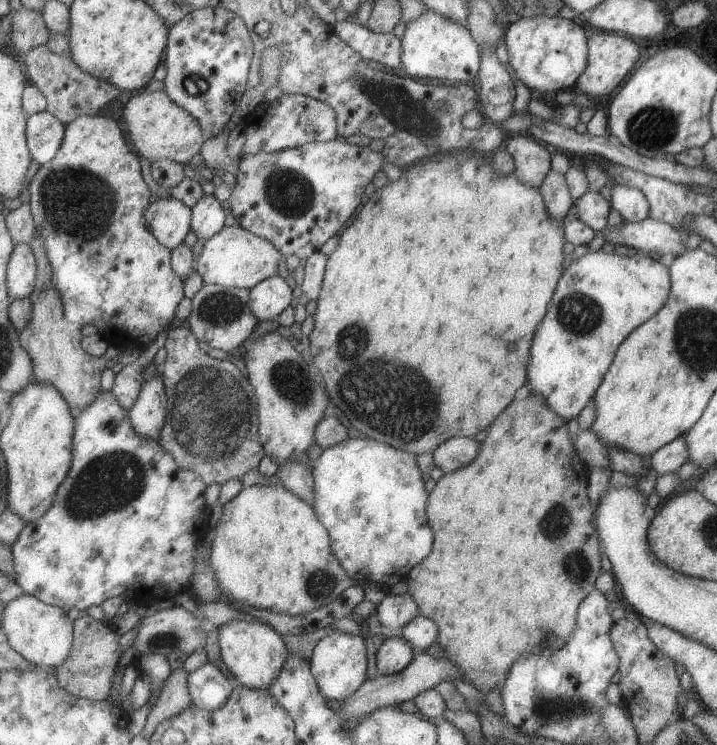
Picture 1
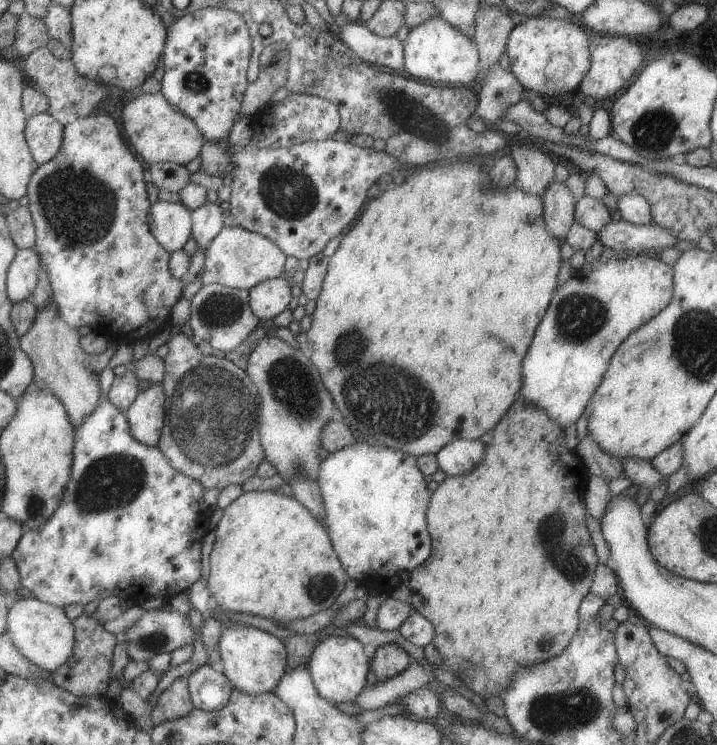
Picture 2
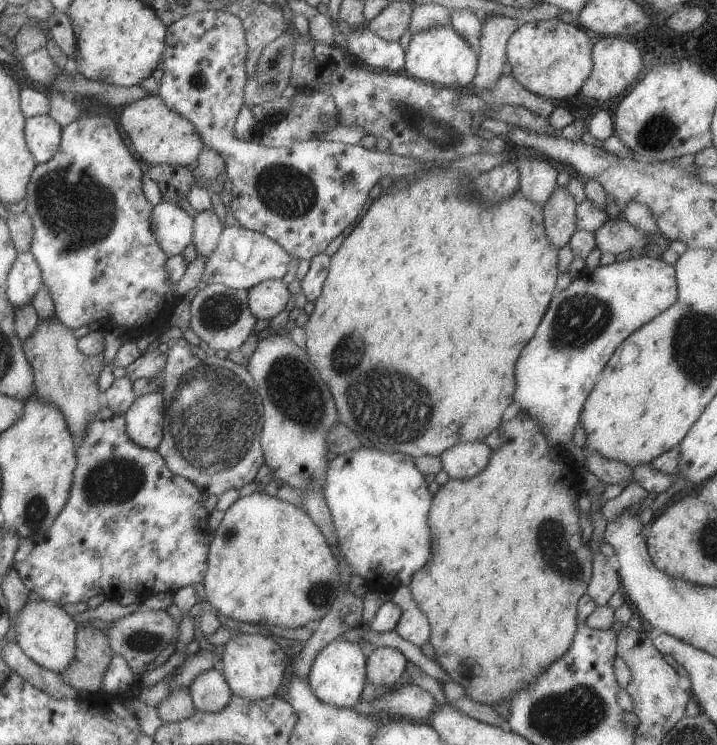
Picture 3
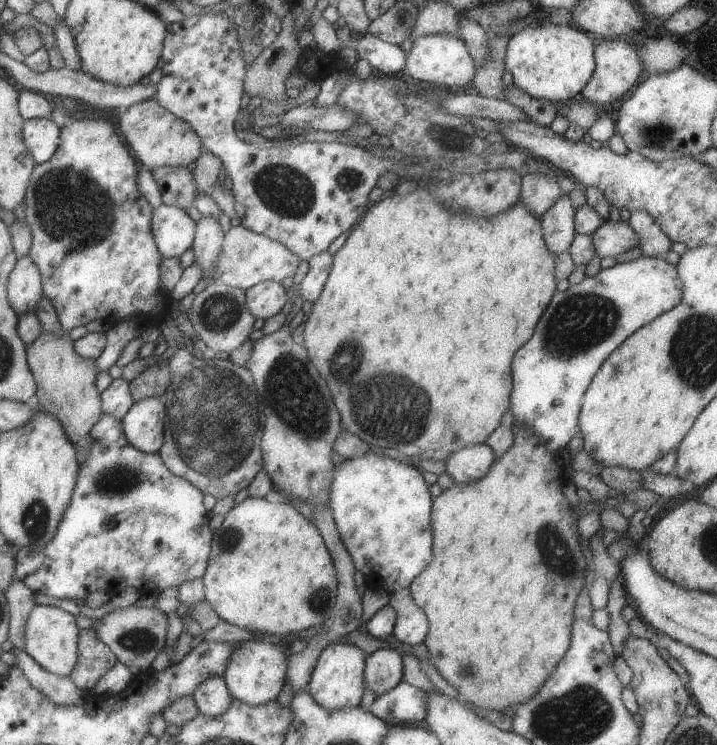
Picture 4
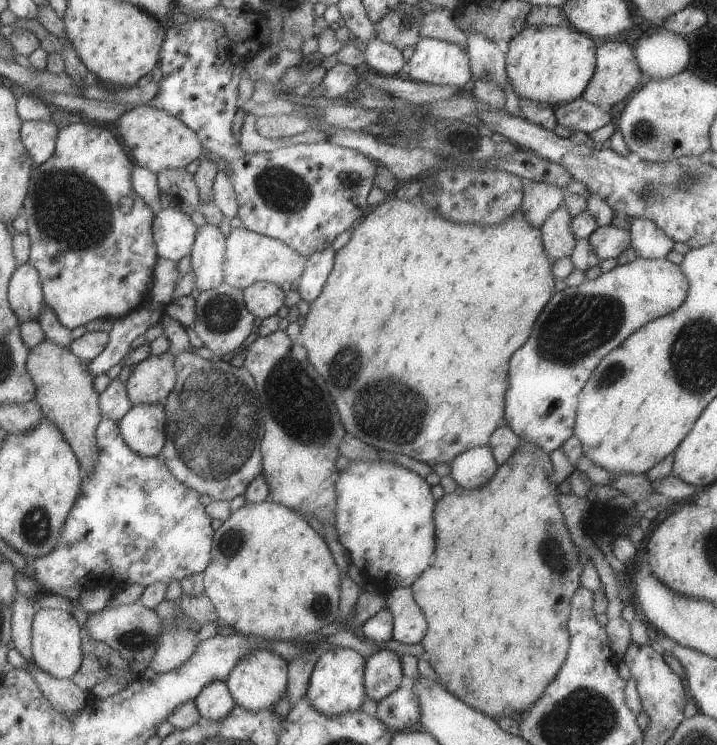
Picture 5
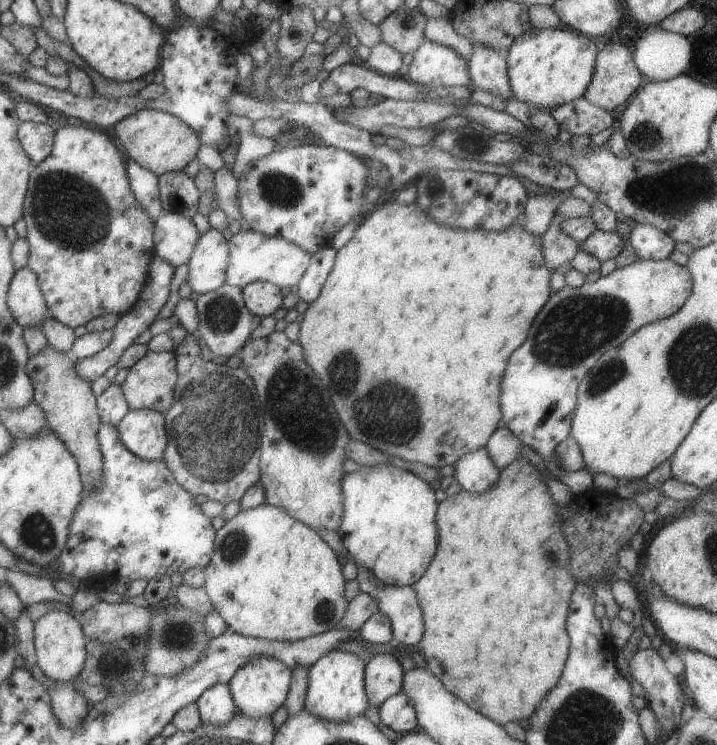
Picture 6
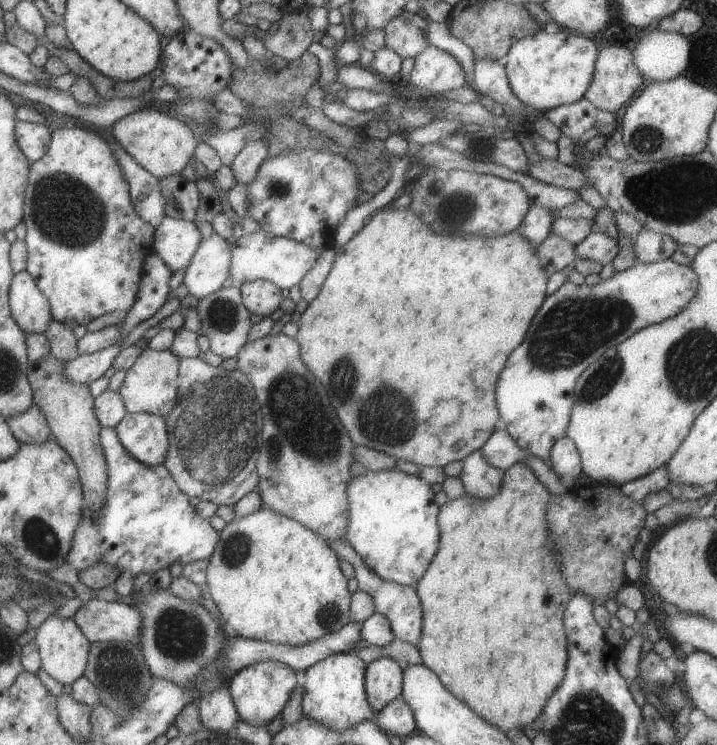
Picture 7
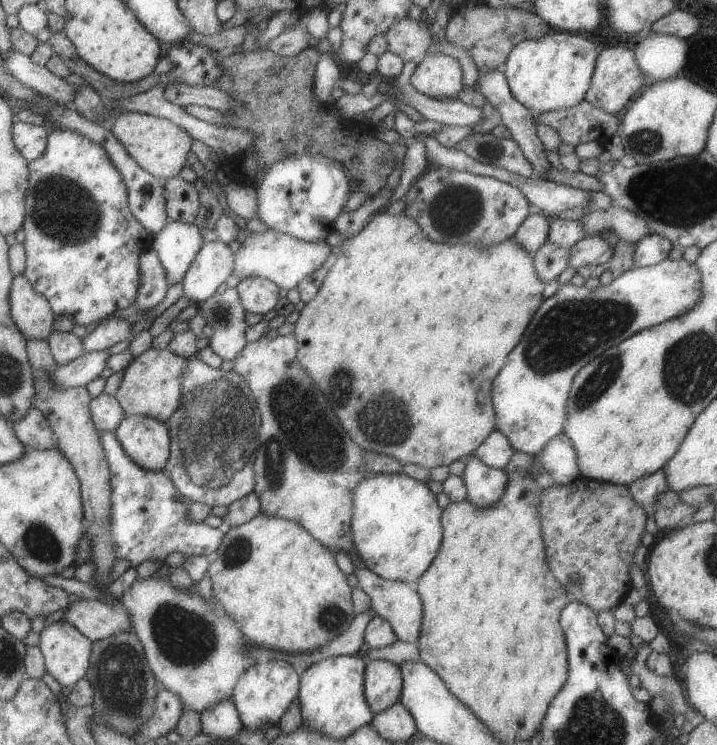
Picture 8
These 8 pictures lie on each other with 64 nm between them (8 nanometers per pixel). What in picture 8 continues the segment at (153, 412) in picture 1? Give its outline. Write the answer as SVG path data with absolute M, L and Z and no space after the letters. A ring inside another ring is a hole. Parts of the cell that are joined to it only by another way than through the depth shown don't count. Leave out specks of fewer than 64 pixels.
M124 416L113 434L133 464L151 472L164 471L170 453L166 423L149 416Z

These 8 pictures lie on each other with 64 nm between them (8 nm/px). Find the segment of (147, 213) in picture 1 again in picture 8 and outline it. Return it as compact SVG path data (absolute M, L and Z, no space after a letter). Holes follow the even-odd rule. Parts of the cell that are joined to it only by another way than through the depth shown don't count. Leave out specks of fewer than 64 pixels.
M167 219L165 228L153 237L151 248L157 253L169 285L183 280L203 243L197 226Z

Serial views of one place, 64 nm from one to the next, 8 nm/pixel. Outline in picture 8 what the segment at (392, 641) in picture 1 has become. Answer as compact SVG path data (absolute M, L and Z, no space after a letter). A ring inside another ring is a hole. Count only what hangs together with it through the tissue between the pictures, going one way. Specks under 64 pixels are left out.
M373 659L367 662L363 676L363 696L373 714L399 701L401 671L392 662Z

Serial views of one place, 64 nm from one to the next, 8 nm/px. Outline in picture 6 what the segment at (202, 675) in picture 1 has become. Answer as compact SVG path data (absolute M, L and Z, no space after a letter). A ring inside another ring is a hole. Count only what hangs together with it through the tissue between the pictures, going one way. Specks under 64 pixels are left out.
M217 683L206 688L195 702L200 719L205 724L225 726L236 713L228 683Z

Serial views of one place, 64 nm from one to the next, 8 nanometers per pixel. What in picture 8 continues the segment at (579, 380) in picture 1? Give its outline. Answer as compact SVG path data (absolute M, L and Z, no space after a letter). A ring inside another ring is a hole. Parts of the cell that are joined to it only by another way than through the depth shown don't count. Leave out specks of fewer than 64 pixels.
M663 259L648 267L633 267L613 278L606 286L595 290L585 286L573 286L570 282L559 286L555 293L544 298L531 317L521 340L507 354L505 366L491 384L491 404L495 412L495 430L501 432L511 448L525 454L539 454L543 446L557 434L561 434L565 423L565 402L576 372L591 362L591 358L603 354L607 348L619 344L640 330L661 324L672 318L687 314L701 298L701 274L694 263L687 260Z

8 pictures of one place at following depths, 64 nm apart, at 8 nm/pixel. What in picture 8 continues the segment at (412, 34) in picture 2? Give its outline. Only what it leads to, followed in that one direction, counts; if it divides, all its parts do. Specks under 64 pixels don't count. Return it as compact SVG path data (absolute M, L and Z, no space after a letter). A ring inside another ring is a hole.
M432 47L416 62L416 67L410 76L411 86L418 93L427 98L453 98L464 86L462 83L462 70L458 60L446 55L445 53L434 52Z

